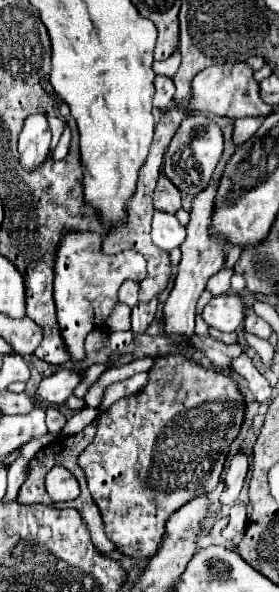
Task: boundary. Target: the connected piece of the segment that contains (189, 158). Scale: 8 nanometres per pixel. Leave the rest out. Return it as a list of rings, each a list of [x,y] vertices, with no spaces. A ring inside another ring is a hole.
[[[187,114],[173,136],[165,158],[163,158],[163,170],[165,176],[183,192],[183,196],[197,196],[205,186],[209,186],[211,176],[215,172],[215,166],[223,154],[223,130],[211,116],[207,114]]]

